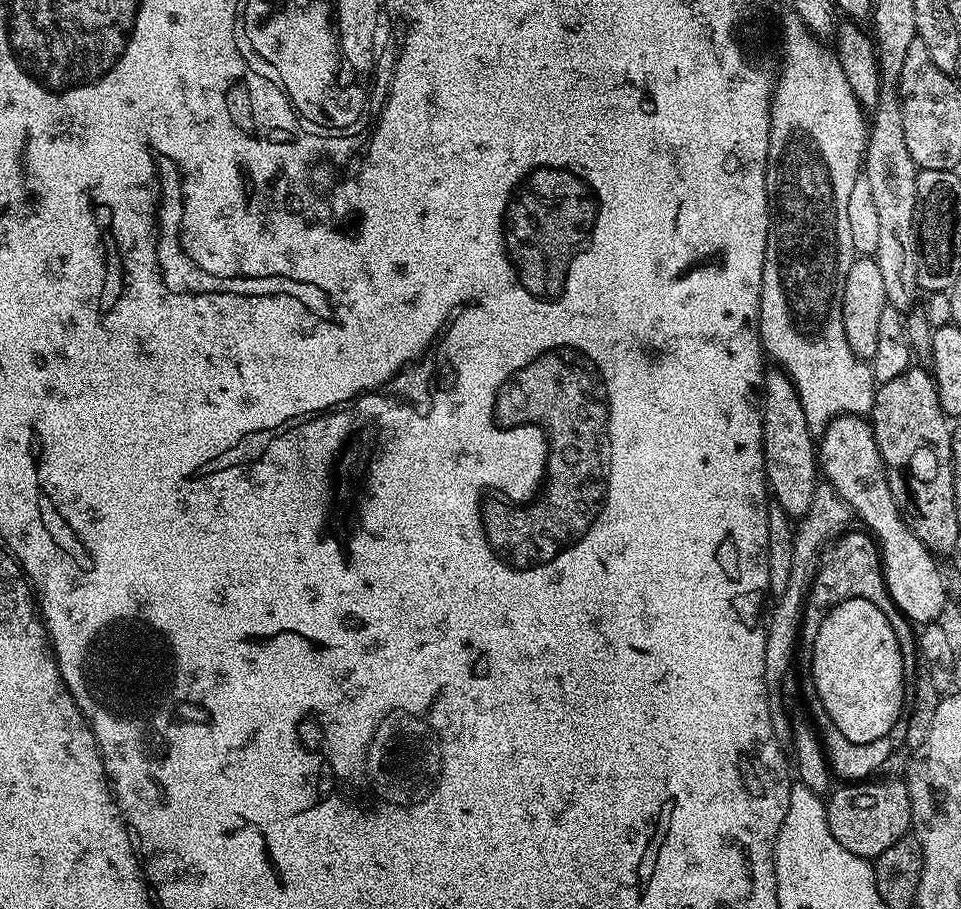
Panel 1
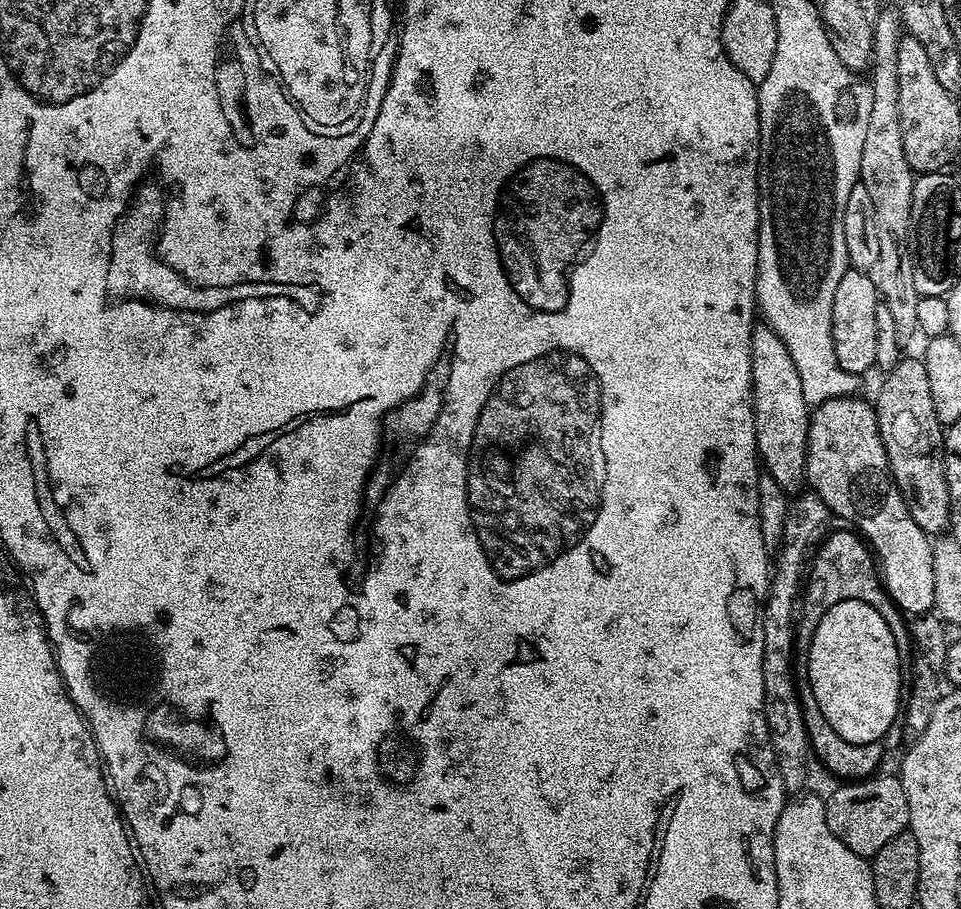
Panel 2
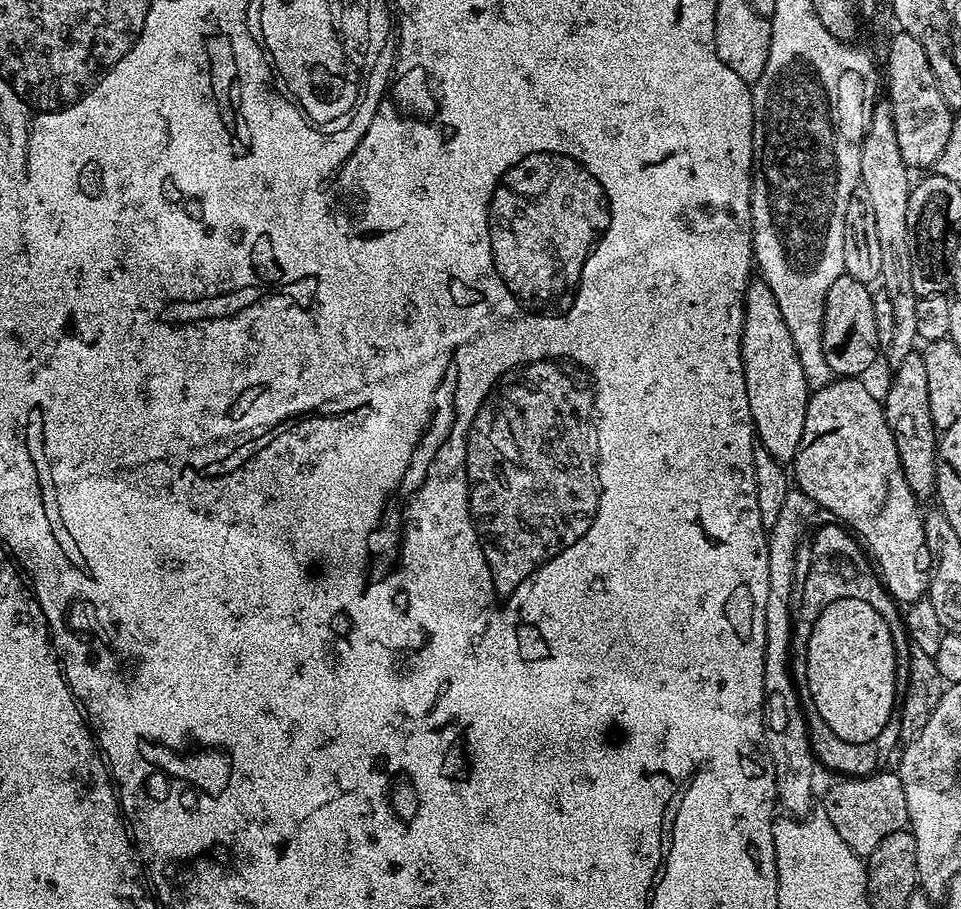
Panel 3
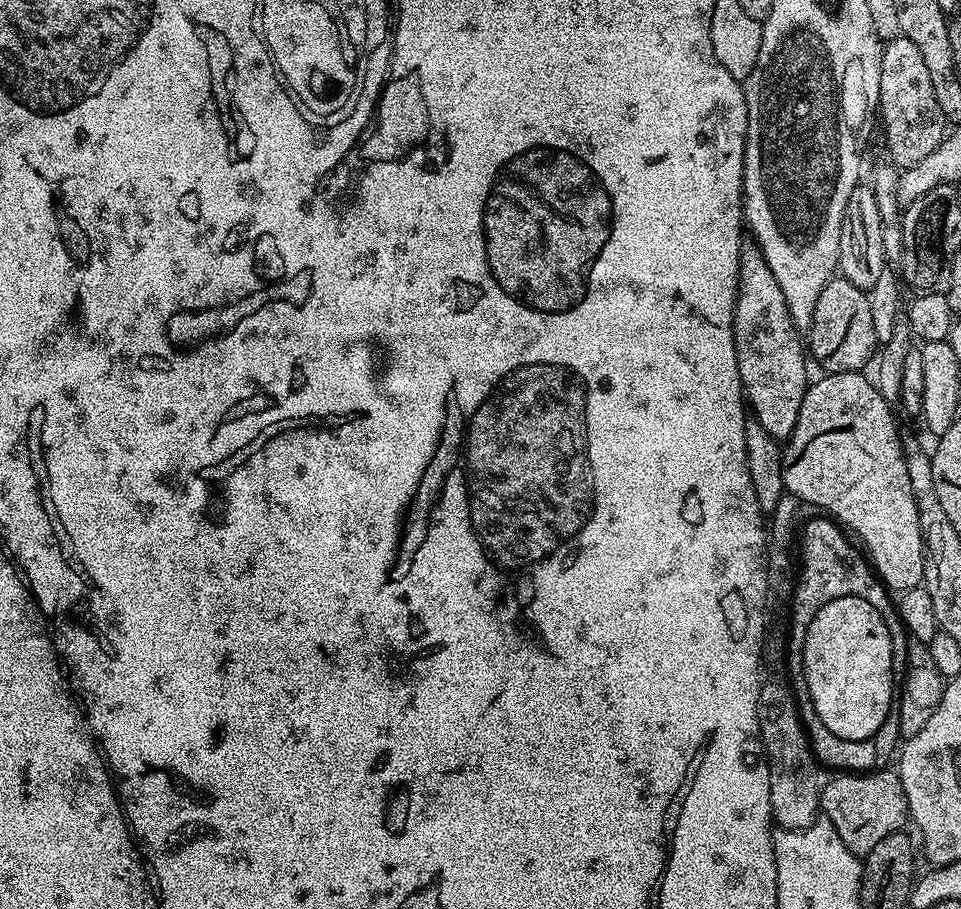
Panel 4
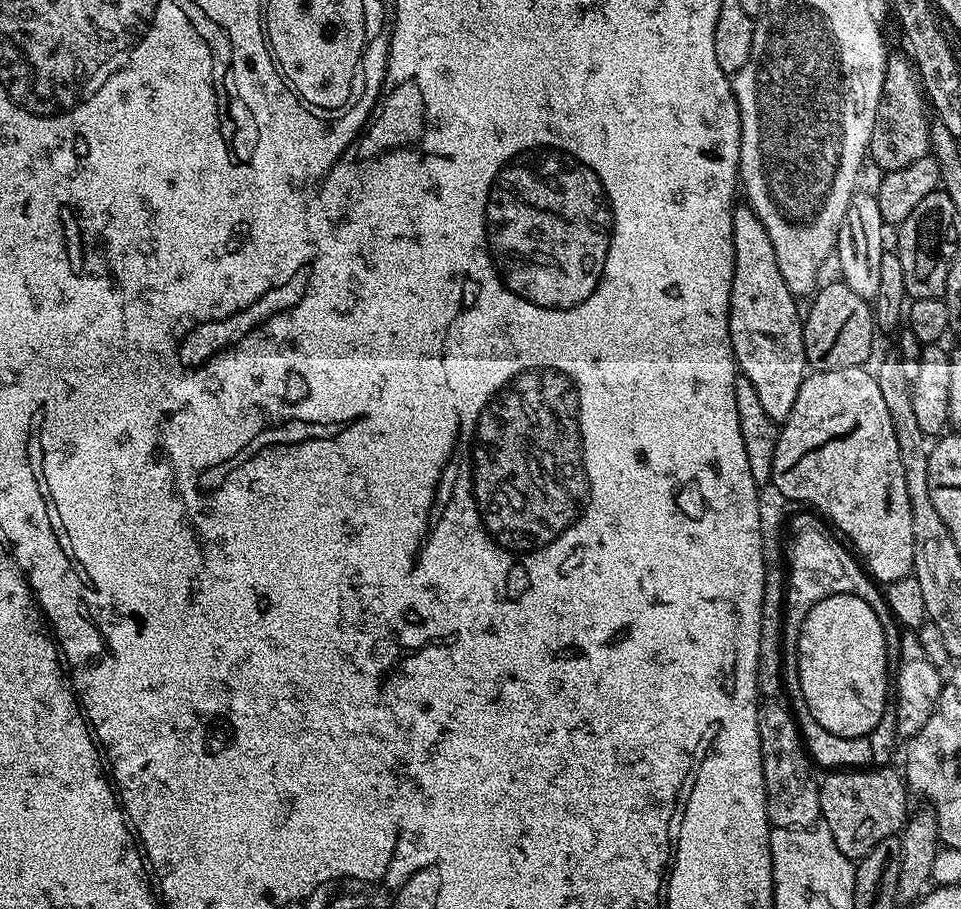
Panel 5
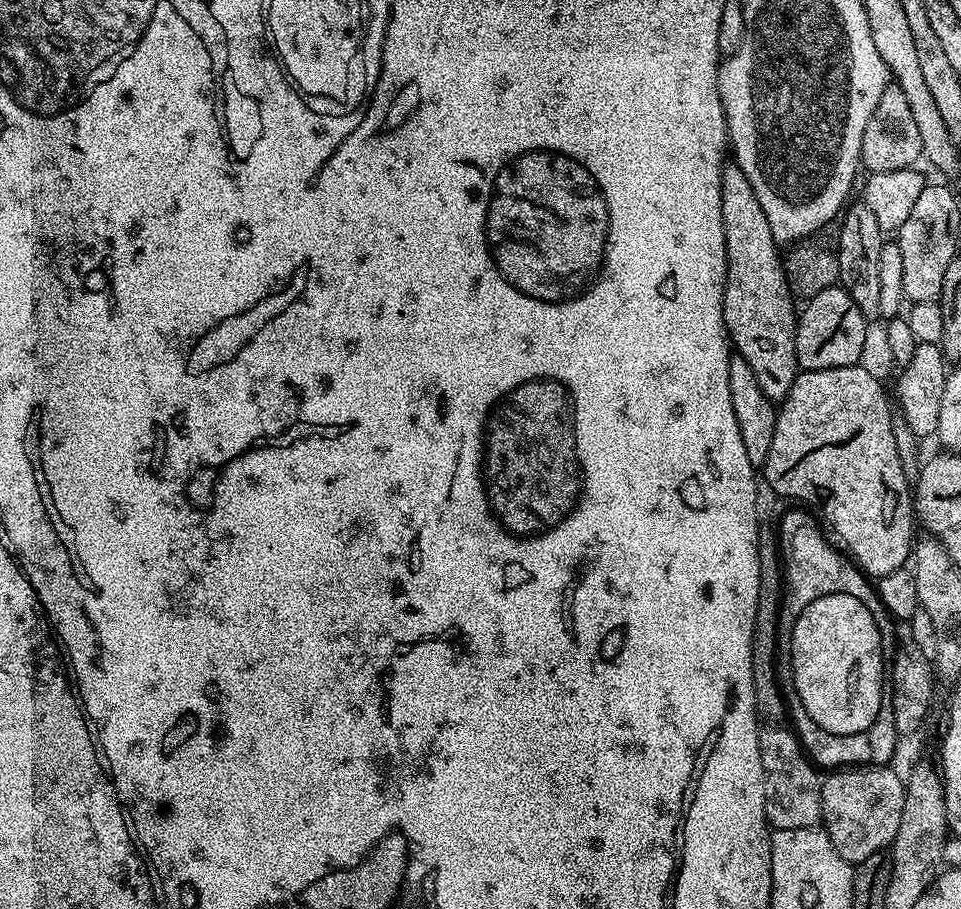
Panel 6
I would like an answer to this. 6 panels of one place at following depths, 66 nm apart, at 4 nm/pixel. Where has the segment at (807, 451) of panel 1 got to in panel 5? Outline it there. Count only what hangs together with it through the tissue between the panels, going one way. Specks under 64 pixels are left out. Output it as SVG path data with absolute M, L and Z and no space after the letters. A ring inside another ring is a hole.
M733 207L732 237L734 278L730 286L728 329L736 366L739 375L754 386L766 414L782 422L794 410L794 398L798 398L798 390L809 371L802 308L796 305L799 303L790 286L786 286L786 278L778 270L778 258L774 258L770 234L766 234L766 226L762 226L752 208Z

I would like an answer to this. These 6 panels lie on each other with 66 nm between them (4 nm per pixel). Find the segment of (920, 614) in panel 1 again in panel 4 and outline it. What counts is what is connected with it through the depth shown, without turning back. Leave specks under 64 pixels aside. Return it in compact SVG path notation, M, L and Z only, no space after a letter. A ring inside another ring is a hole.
M863 371L829 372L821 375L821 380L813 379L809 383L806 394L802 398L802 410L798 410L798 422L782 448L784 491L789 497L795 498L797 501L803 502L805 500L806 503L813 504L816 510L827 514L831 519L843 525L857 541L860 539L861 542L859 541L859 543L884 587L899 594L911 588L921 587L924 579L924 536L920 533L920 527L918 526L918 506L914 502L914 494L910 490L910 474L906 474L906 462L904 461L906 452L903 447L900 449L900 432L896 429L895 418L892 417L893 405L882 398L882 394L877 390L875 383L869 377L867 380L864 375Z

